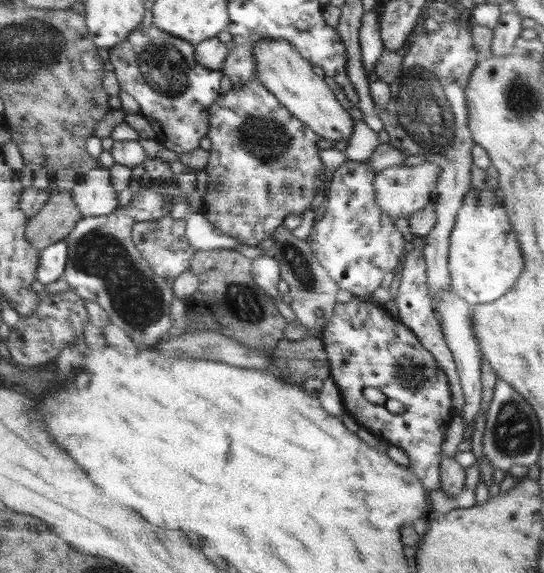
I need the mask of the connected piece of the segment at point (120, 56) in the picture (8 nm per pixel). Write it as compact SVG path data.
M142 24L134 29L124 42L108 48L110 62L119 82L119 87L134 97L140 104L139 113L148 120L154 130L154 140L168 150L181 154L197 150L199 142L208 132L208 107L219 97L222 72L210 70L198 64L195 59L195 45L172 36L154 25L145 27Z

